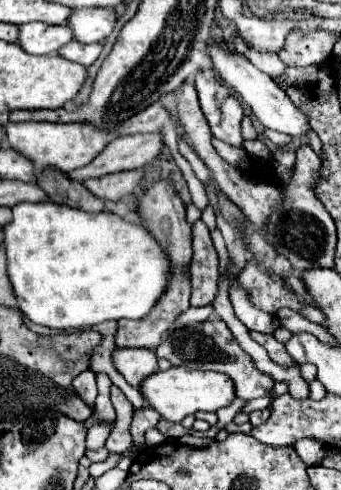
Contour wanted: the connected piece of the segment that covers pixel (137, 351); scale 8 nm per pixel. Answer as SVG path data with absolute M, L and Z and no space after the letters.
M116 348L114 364L118 372L126 378L126 382L138 390L144 378L158 372L156 356L148 348Z

